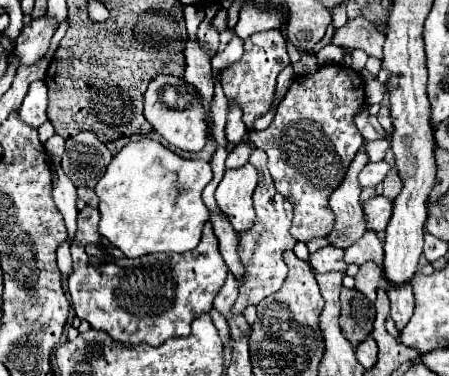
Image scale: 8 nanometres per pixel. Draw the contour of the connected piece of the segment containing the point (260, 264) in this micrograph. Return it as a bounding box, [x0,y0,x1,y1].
[233,148,297,314]

